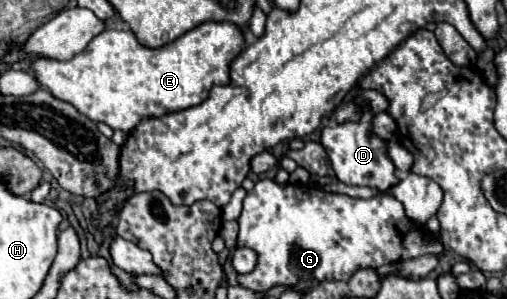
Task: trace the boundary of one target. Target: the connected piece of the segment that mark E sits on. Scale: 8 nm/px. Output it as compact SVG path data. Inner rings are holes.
M228 21L202 23L160 49L150 49L140 45L132 31L106 29L98 37L94 37L82 53L74 55L72 59L58 61L48 57L36 57L30 67L38 83L46 87L56 99L72 103L82 115L86 115L96 123L102 121L112 129L130 133L142 117L158 117L164 113L194 107L208 97L214 85L226 85L230 81L228 63L242 51L242 43L244 43L242 31Z

